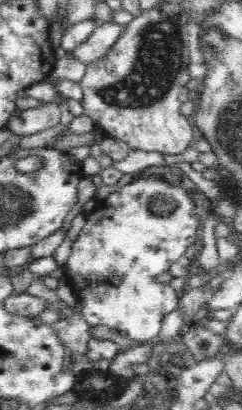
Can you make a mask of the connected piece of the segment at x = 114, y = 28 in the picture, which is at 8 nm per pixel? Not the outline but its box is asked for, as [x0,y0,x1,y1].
[71,23,127,66]

